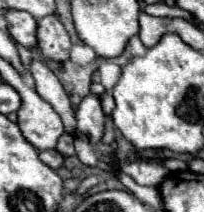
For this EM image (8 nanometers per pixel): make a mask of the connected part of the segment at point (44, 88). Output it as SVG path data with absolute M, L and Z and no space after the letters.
M42 59L32 61L32 75L34 75L34 81L36 81L38 95L44 101L48 101L56 109L56 113L62 117L64 127L66 127L66 133L74 135L74 129L76 129L74 111L72 111L70 99L68 99L64 87L60 85L58 77L46 67L46 63Z

